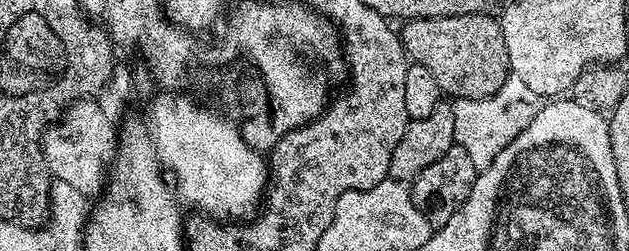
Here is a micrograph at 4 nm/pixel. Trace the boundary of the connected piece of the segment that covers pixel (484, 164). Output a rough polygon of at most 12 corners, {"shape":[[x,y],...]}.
{"shape":[[516,75],[449,105],[454,143],[479,170],[540,114]]}

